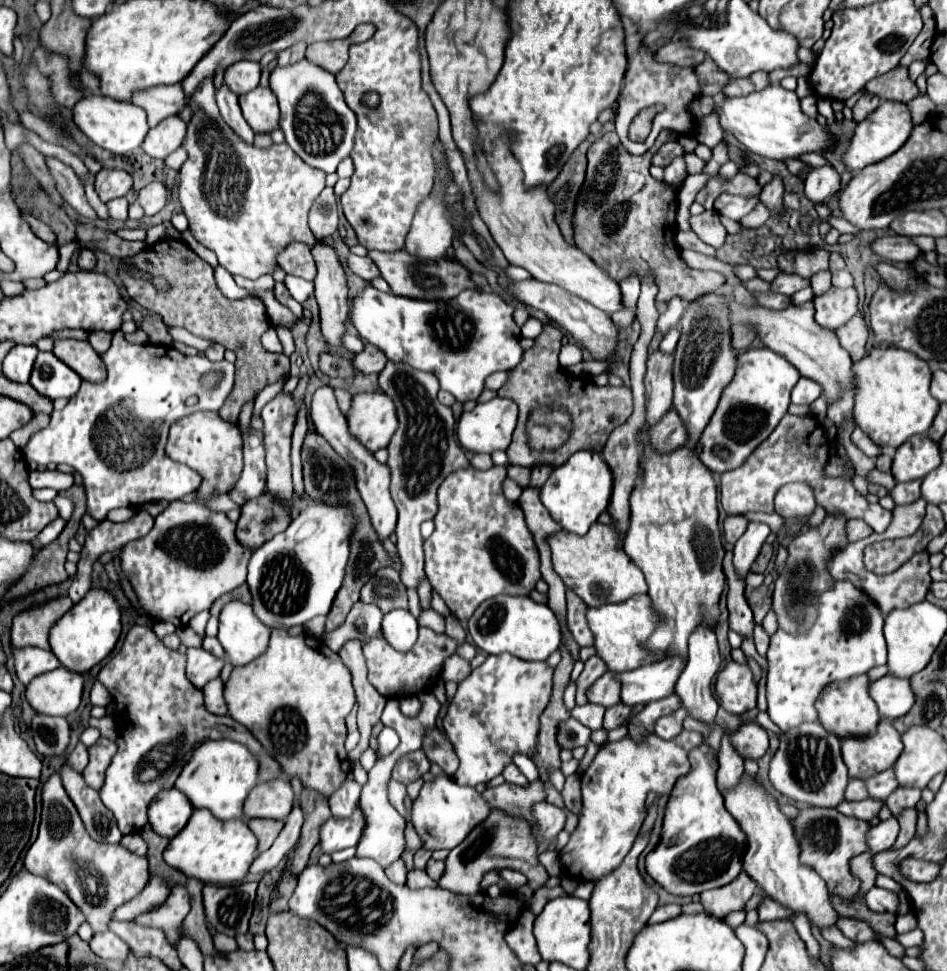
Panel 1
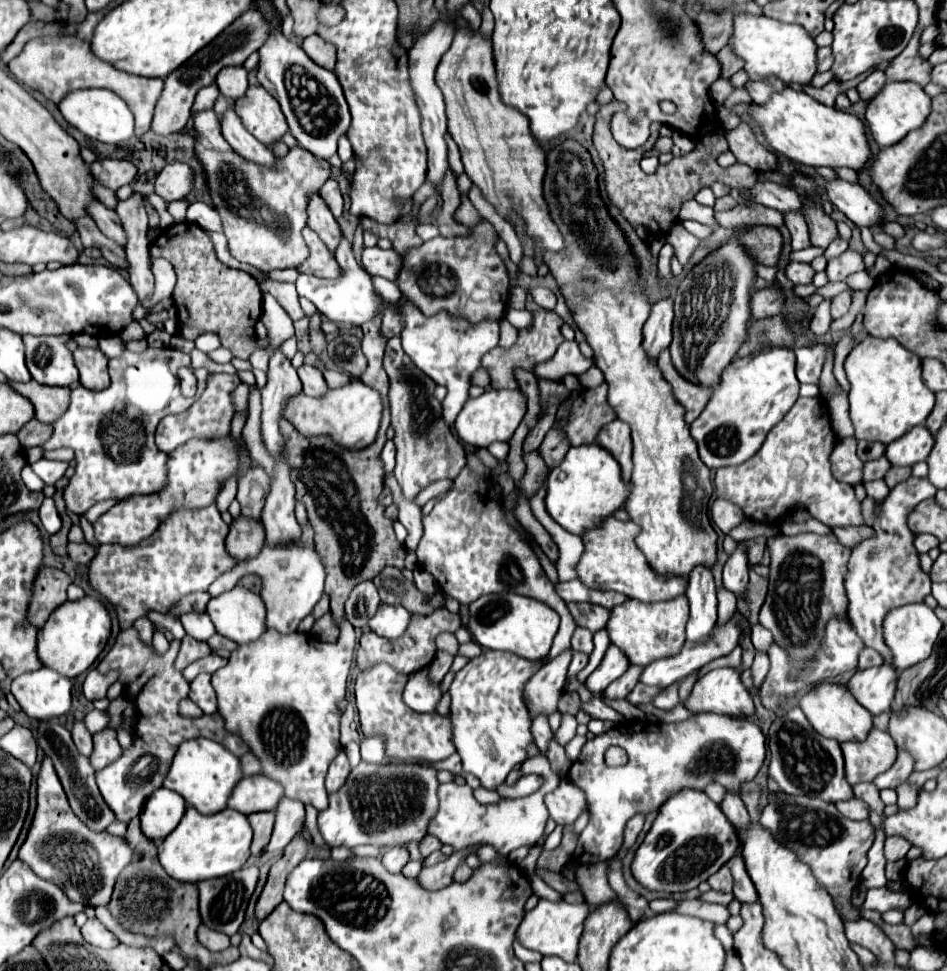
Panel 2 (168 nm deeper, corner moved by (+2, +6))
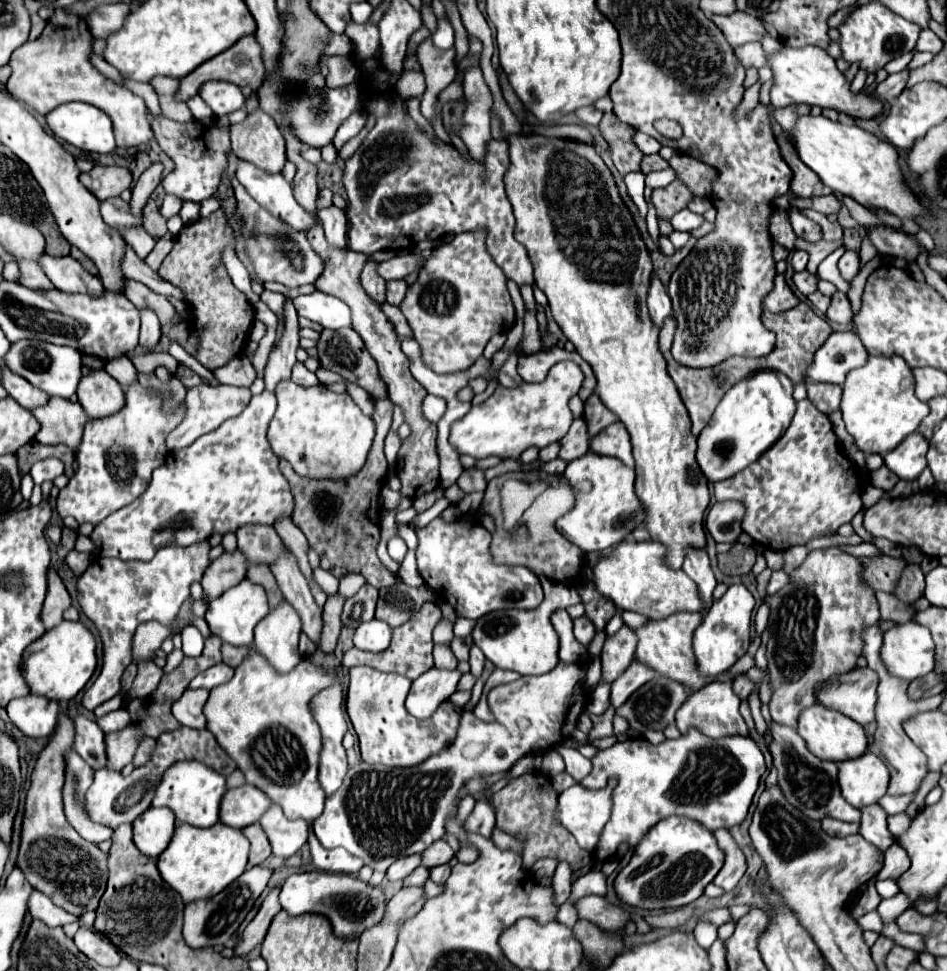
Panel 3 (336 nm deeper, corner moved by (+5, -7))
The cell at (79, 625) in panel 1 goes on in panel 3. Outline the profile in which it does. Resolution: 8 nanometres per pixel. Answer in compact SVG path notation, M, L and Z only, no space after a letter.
M63 621L61 625L49 629L23 653L23 675L31 691L39 691L39 695L47 695L49 699L59 701L73 699L95 673L95 647L97 641L93 633L79 621Z

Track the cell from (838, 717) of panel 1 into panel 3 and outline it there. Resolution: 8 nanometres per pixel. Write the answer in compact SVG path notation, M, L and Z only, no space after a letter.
M815 703L811 707L807 707L801 715L799 715L799 725L797 725L799 735L805 739L809 751L813 755L817 755L819 759L825 761L845 761L845 759L853 759L863 755L863 751L867 749L867 735L865 729L855 723L853 719L849 719L847 715L827 709L821 703Z

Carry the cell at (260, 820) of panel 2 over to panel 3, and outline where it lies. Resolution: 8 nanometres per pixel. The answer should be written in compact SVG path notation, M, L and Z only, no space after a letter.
M259 823L249 825L243 829L243 835L249 839L251 843L251 853L249 853L249 867L257 867L261 865L269 855L271 855L271 845L269 839L263 831L263 827Z

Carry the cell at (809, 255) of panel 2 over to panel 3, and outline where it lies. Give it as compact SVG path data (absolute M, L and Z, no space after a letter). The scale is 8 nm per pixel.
M840 246L833 253L827 256L818 266L817 278L832 282L838 291L847 293L850 285L845 281L839 272L838 261L846 251L845 247Z

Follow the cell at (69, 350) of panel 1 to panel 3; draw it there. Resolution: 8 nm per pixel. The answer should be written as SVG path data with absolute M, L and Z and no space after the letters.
M91 369L81 377L77 387L77 397L89 419L99 419L103 415L113 415L123 407L123 389L107 373Z

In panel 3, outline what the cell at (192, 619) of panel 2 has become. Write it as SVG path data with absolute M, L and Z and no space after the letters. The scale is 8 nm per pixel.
M189 625L181 631L181 637L183 637L183 653L189 655L189 657L197 657L201 651L203 651L203 645L205 645L205 639L201 635L201 631L195 627L195 625Z

